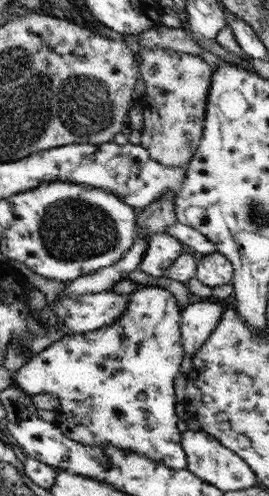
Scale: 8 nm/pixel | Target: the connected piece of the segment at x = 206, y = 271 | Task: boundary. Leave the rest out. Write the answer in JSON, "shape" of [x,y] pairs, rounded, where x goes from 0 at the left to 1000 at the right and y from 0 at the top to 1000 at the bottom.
{"shape":[[[807,506],[747,514],[729,528],[725,560],[755,573],[792,581],[848,573],[862,560],[859,530]]]}

